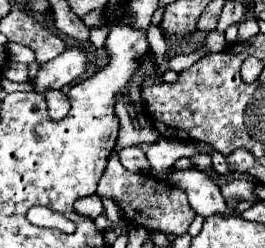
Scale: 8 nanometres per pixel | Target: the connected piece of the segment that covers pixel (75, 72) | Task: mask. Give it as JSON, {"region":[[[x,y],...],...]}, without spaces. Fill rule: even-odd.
{"region":[[[71,45],[61,55],[51,59],[51,63],[41,65],[37,77],[31,83],[35,85],[37,93],[43,93],[49,87],[61,89],[63,85],[69,85],[79,79],[85,73],[87,63],[87,51],[79,45]]]}

